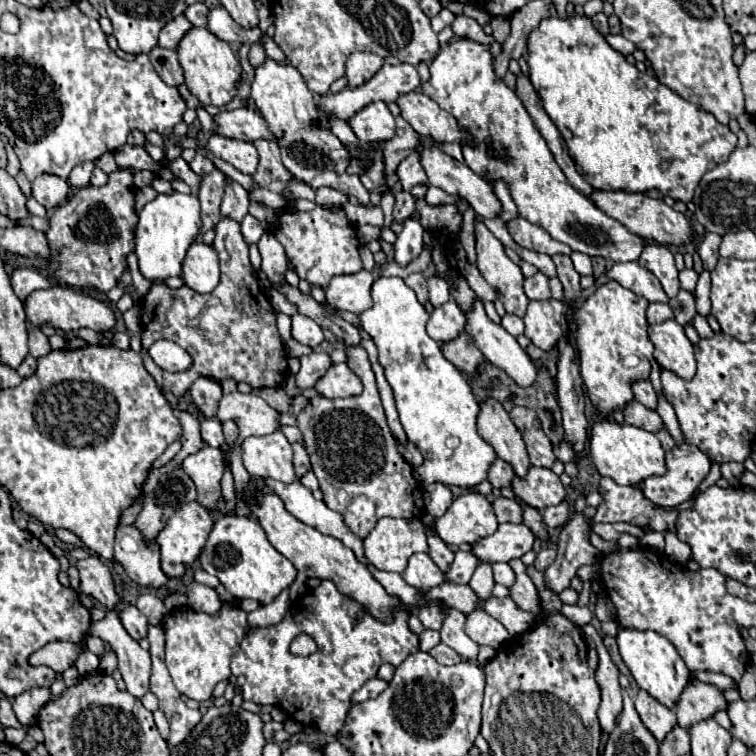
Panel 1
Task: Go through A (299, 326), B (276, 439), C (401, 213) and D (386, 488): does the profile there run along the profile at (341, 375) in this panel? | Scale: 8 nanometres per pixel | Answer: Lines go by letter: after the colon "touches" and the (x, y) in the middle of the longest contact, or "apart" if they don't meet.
A: apart
B: apart
C: apart
D: touches (353, 395)

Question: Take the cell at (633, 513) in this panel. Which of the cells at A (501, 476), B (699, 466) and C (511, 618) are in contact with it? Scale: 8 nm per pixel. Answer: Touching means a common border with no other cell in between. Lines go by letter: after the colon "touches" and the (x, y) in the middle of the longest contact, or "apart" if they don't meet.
A: apart
B: touches (648, 499)
C: apart

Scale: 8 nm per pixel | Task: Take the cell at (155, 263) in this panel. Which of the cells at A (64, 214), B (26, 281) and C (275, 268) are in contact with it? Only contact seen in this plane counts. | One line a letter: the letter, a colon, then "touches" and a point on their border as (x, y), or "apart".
A: touches (135, 231)
B: apart
C: apart

